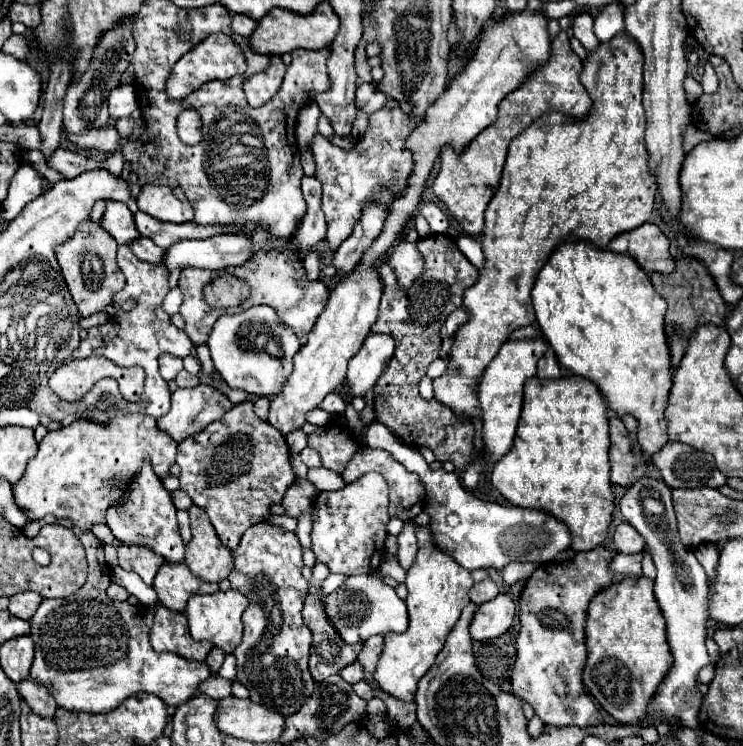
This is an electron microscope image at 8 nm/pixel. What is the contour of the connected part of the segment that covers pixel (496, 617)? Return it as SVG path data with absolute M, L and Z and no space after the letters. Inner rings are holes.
M499 593L495 599L479 605L473 623L471 637L475 641L487 641L503 635L515 617L515 603L507 593Z

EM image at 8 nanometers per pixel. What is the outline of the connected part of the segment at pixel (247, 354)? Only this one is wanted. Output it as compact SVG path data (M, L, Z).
M267 305L251 307L237 315L223 315L209 333L209 351L217 373L231 389L257 393L259 397L273 397L281 391L293 371L293 355L301 343L293 329L289 329L273 309Z

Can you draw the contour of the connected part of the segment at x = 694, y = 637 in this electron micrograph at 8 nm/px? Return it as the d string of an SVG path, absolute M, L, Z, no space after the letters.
M643 477L623 495L619 509L627 523L631 523L647 541L647 551L653 555L657 567L655 579L655 599L667 619L667 641L673 653L673 667L665 681L659 685L657 695L649 709L653 709L655 719L677 717L683 727L697 729L697 713L701 707L703 695L697 687L699 669L709 665L709 655L705 649L707 639L707 621L709 621L709 599L707 589L709 581L695 559L695 555L681 543L677 533L677 521L671 503L671 489L661 479Z

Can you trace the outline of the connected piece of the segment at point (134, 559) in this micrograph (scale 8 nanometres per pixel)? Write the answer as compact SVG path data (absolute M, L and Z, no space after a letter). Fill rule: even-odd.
M119 545L119 565L125 571L135 571L147 585L153 583L155 573L163 565L163 557L157 557L151 549L139 545Z

